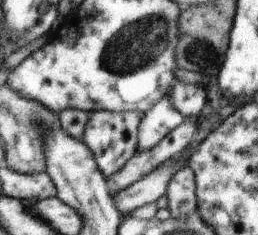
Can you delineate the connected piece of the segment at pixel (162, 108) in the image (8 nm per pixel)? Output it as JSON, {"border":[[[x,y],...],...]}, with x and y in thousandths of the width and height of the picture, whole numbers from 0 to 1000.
{"border":[[[655,396],[609,430],[539,523],[531,647],[585,638],[636,579],[682,549],[717,498],[663,443]]]}

